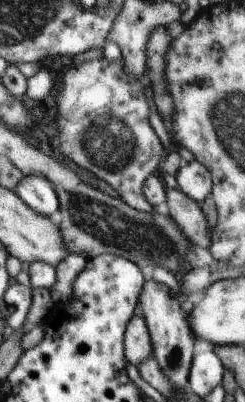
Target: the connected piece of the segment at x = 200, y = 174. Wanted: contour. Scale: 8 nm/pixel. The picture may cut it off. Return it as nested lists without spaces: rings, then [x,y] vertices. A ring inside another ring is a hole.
[[[199,161],[182,163],[174,175],[177,180],[177,189],[199,204],[207,198],[211,190],[211,176],[207,168],[204,168]]]

